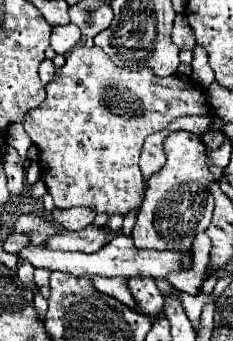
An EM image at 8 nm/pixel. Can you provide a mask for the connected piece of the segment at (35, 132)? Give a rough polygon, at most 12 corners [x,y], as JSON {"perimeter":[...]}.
{"perimeter":[[74,46],[24,130],[56,208],[138,210],[146,136],[214,116],[186,76]]}

